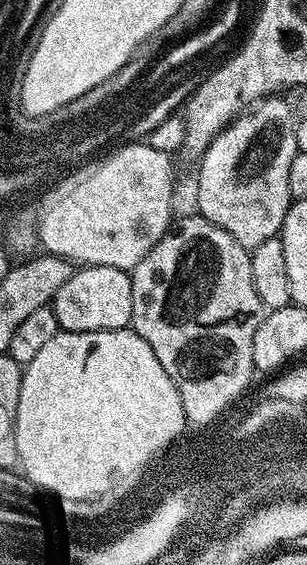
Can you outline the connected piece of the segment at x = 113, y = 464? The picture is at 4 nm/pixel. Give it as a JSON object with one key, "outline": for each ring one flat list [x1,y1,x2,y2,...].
{"outline":[[69,330,58,333,54,340,46,343,38,356,30,360,24,367,22,392,18,396,18,412,16,413,16,447,18,448,18,466,24,469,24,474,29,478,33,487,42,484,49,491,68,494,74,498,98,497,106,495,114,488,118,488,127,478,133,478,145,459,153,451,160,449,168,439,172,438,175,430,180,430,185,423,182,396,178,396,178,388,174,388,174,380,166,376,166,368,158,364,158,356,150,352,150,344,142,340,135,330,99,330,98,332,70,332]]}

